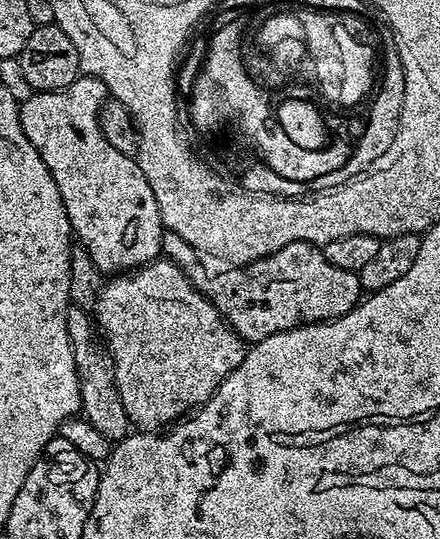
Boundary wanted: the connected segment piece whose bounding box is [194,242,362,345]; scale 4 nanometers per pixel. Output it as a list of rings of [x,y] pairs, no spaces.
[[[290,242],[266,258],[224,271],[228,272],[195,277],[195,286],[249,345],[302,324],[342,318],[362,299],[359,275],[326,262],[323,247],[306,242]]]

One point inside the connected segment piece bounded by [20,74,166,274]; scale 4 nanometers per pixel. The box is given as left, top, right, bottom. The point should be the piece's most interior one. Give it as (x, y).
(114, 215)

